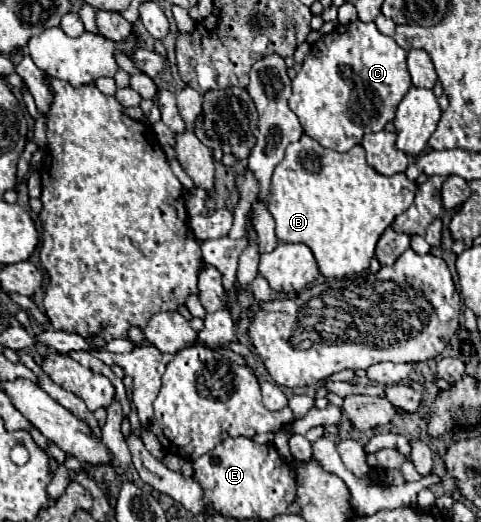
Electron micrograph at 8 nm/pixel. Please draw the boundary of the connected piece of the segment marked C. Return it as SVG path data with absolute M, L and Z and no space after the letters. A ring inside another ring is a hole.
M357 20L347 26L335 26L333 32L325 34L311 46L303 68L293 80L289 108L297 114L307 136L329 150L349 152L361 142L363 134L379 132L395 118L395 110L411 86L411 76L407 72L407 52L397 46L391 36L381 34L373 22Z

